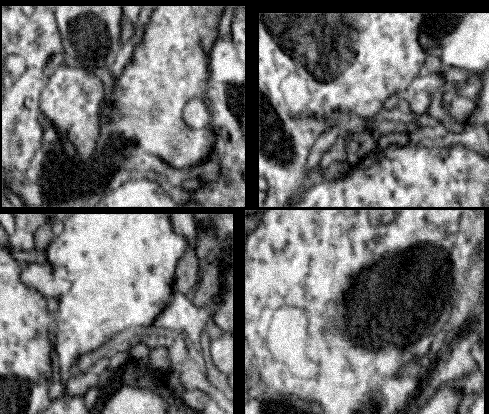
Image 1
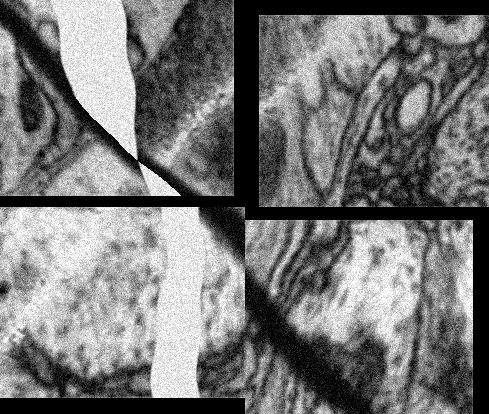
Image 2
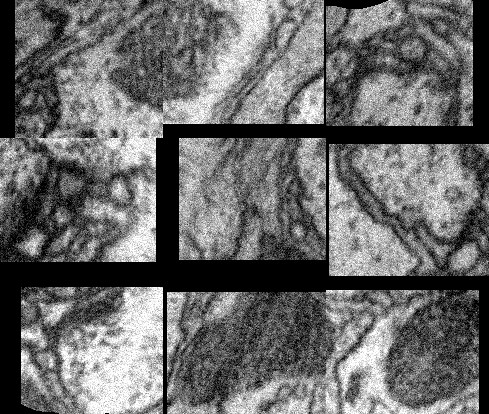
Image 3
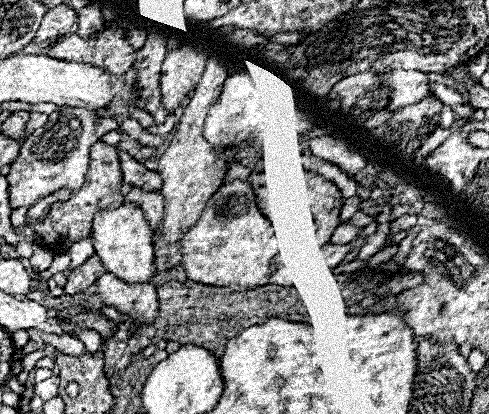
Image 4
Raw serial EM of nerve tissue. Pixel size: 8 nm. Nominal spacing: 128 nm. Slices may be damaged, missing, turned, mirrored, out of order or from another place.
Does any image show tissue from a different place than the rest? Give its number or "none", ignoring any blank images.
4

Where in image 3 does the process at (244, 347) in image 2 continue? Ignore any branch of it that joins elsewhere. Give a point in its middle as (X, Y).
(339, 64)

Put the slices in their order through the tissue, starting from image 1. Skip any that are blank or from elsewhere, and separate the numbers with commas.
1, 3, 2

